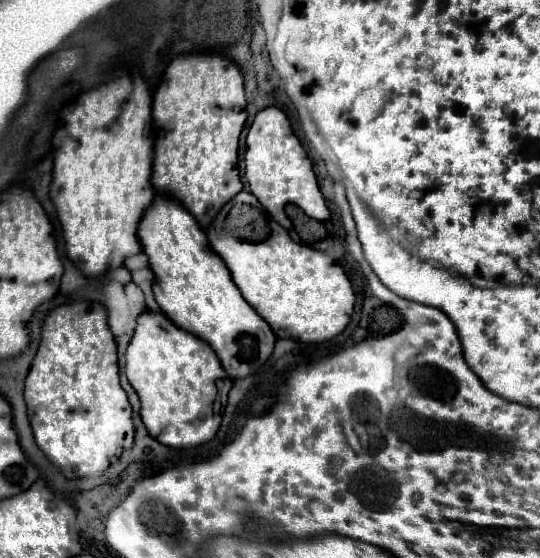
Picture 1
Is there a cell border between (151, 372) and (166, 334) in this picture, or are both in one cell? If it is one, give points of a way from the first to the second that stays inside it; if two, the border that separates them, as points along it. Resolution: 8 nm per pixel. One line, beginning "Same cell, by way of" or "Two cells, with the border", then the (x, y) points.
Same cell, by way of (152, 361)

